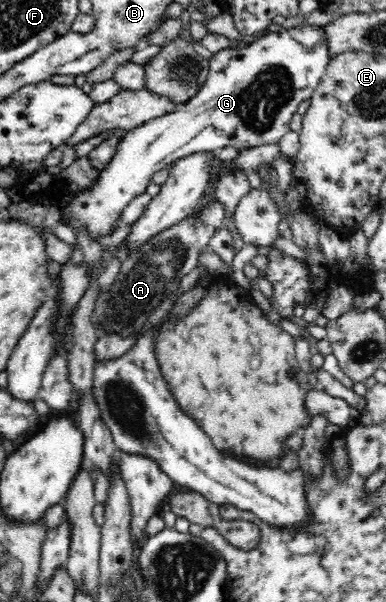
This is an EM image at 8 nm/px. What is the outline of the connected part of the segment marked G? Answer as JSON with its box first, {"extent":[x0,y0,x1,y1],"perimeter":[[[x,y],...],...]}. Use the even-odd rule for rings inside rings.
{"extent":[61,24,331,238],"perimeter":[[[305,24],[270,32],[244,47],[225,48],[213,54],[208,61],[209,73],[198,95],[192,97],[186,105],[179,105],[174,112],[148,119],[142,126],[126,131],[117,146],[117,152],[107,168],[101,171],[98,181],[85,192],[72,193],[72,205],[61,209],[65,222],[75,227],[85,225],[92,238],[104,237],[117,229],[114,223],[131,200],[146,191],[152,173],[168,169],[177,159],[228,146],[240,150],[256,145],[279,144],[281,138],[291,131],[290,123],[298,106],[305,100],[311,100],[317,91],[331,59],[324,30],[320,26]]]}

